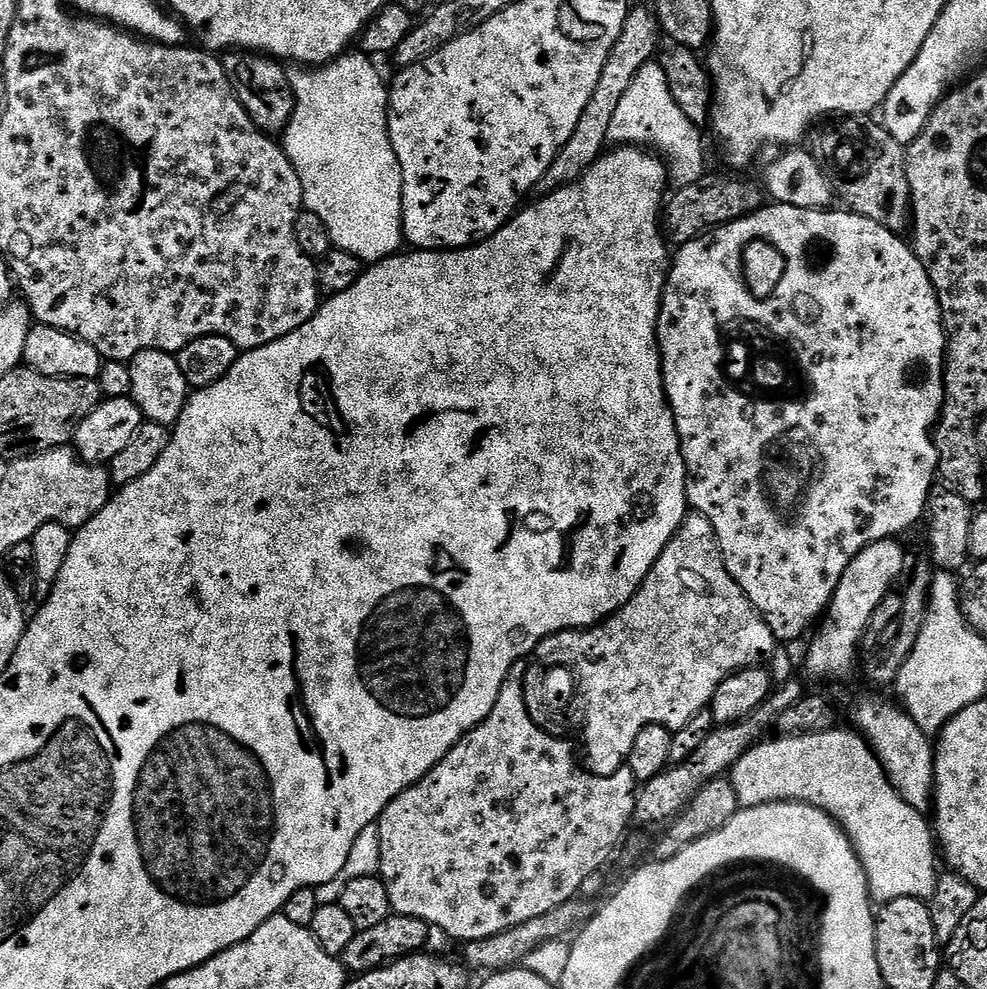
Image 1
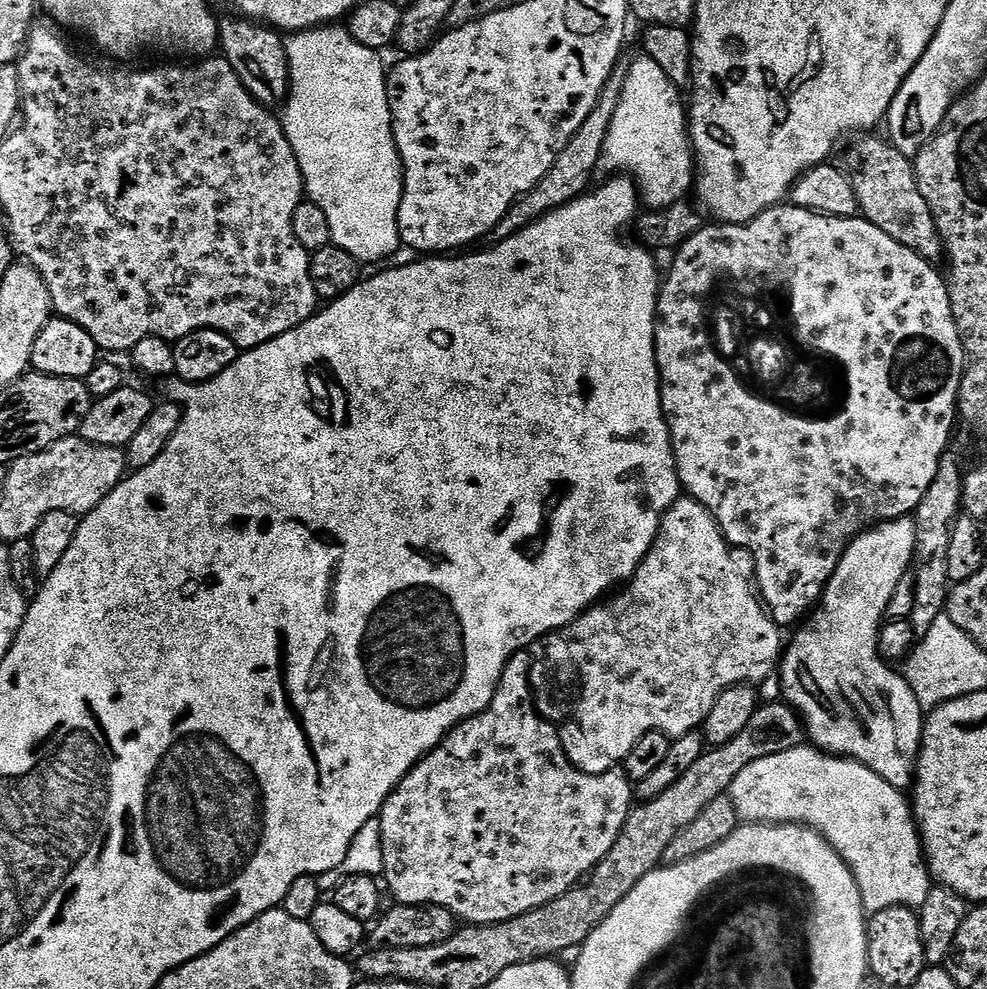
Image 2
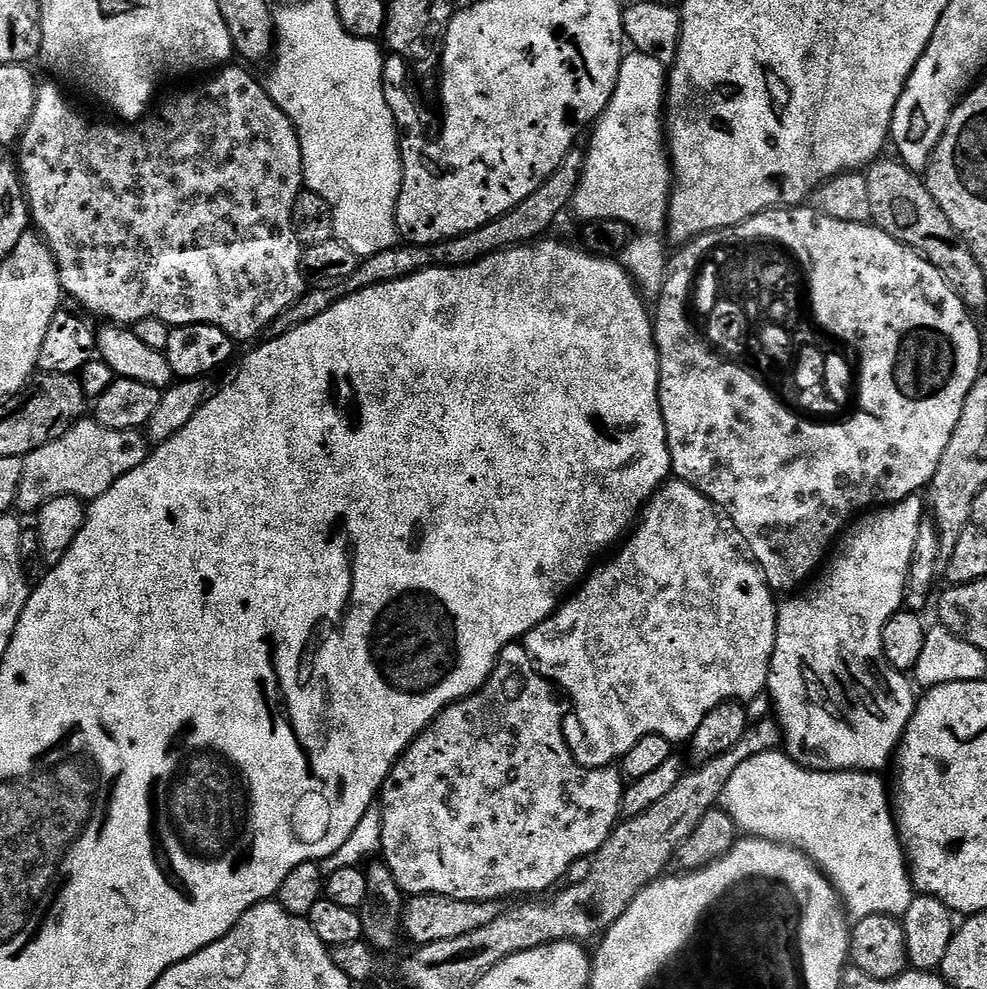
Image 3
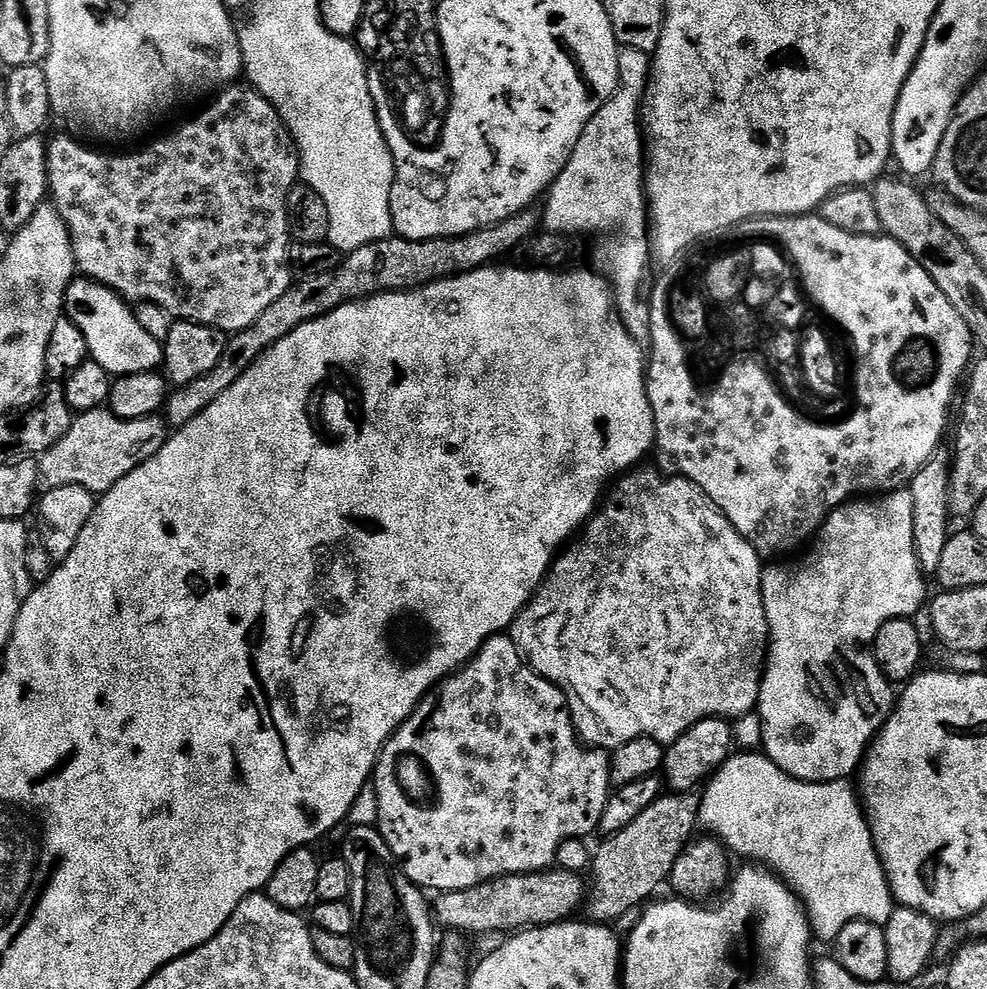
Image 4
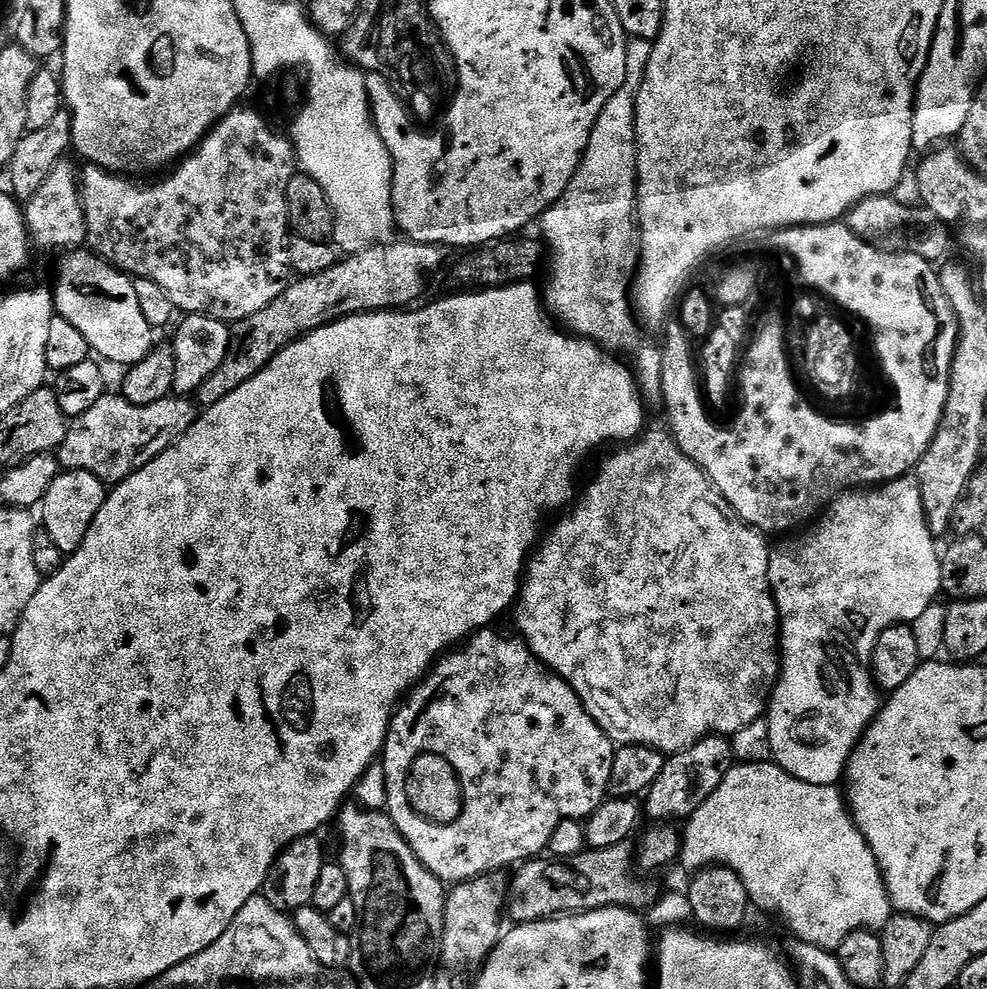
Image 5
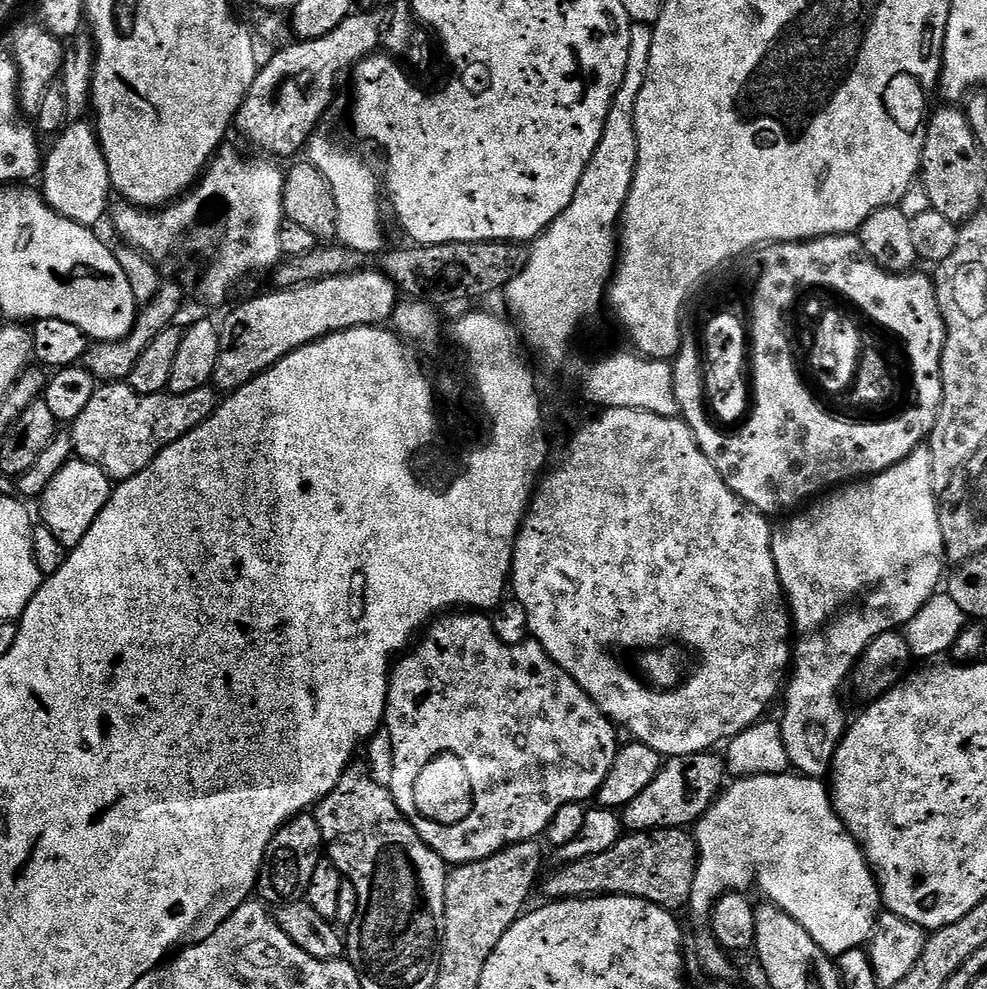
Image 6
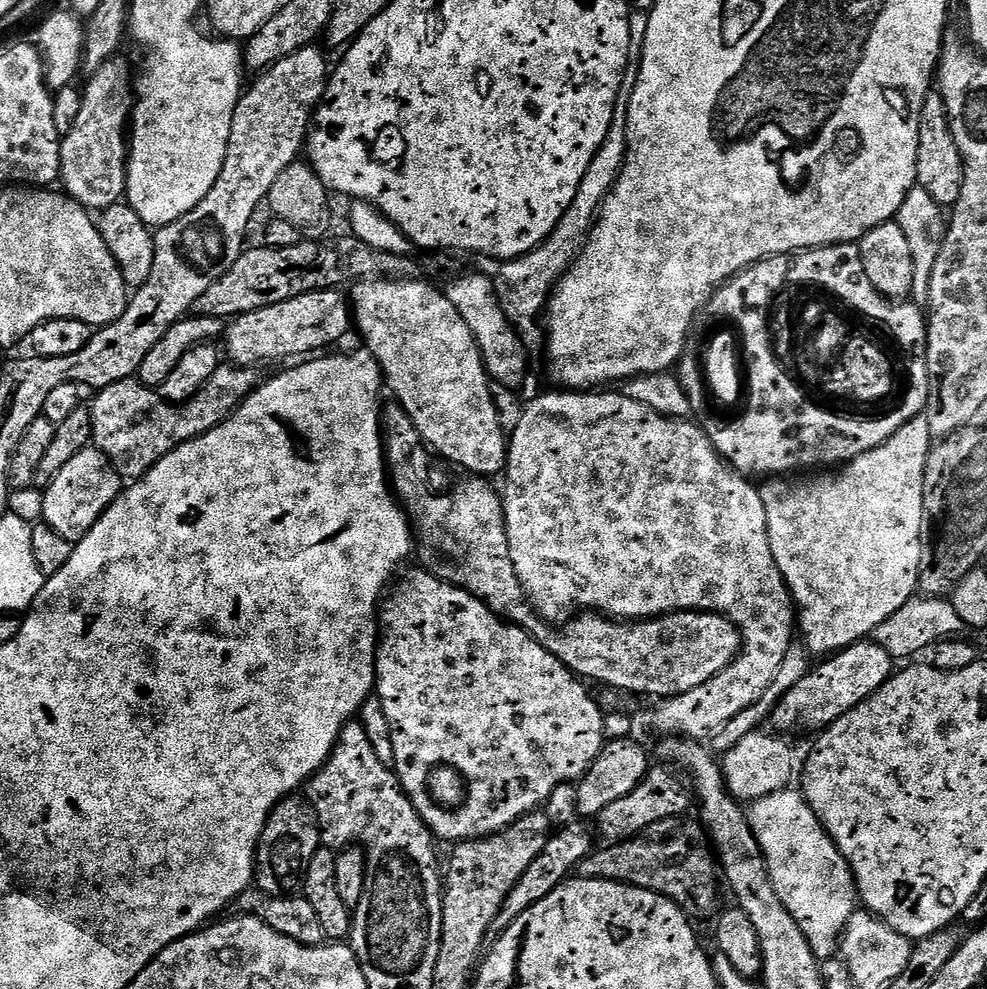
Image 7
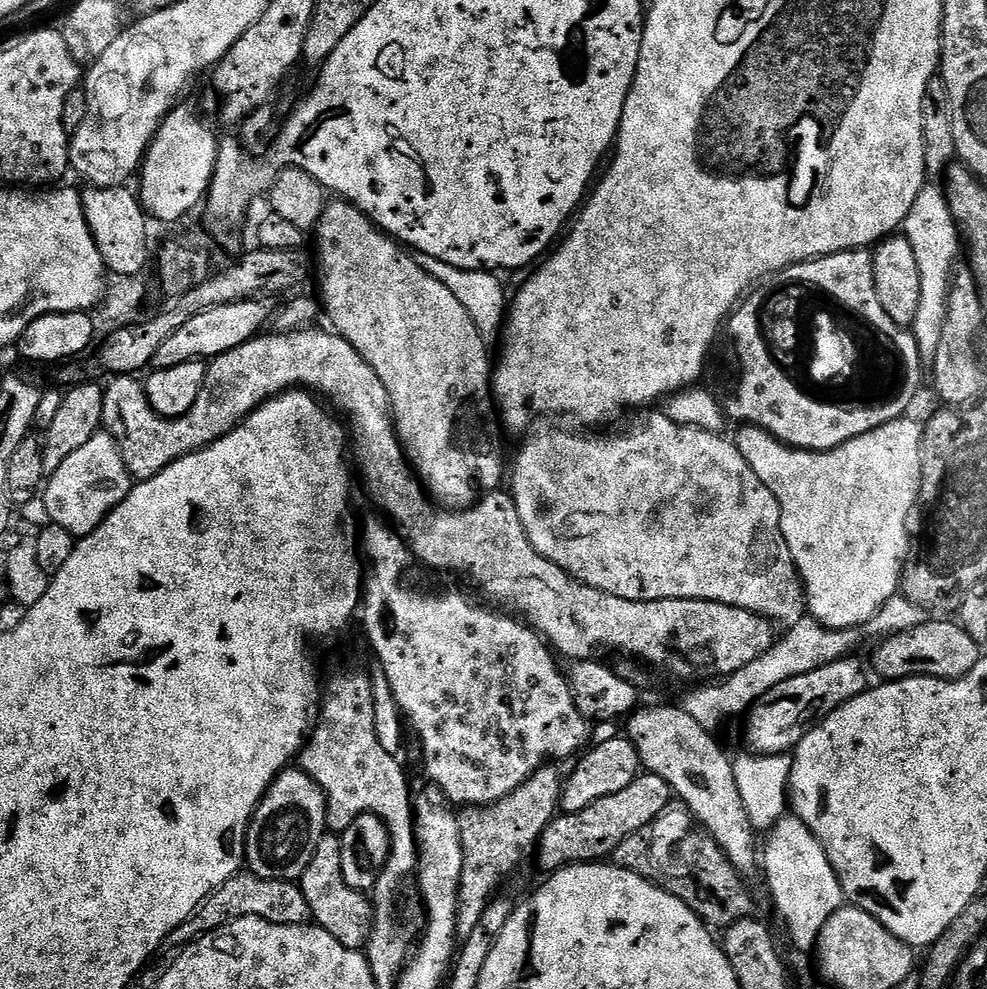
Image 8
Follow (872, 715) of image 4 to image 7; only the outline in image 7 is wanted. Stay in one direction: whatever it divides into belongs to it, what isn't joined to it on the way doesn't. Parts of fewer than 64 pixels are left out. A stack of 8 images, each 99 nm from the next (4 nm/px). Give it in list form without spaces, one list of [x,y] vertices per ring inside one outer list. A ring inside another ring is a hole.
[[[921,414],[898,434],[894,434],[882,446],[854,458],[849,464],[837,467],[827,474],[820,474],[817,480],[808,480],[805,484],[796,484],[792,488],[791,479],[788,478],[768,478],[759,485],[760,497],[766,506],[766,526],[770,534],[770,550],[774,554],[774,562],[782,574],[782,578],[788,584],[792,592],[792,599],[798,609],[798,632],[804,639],[802,644],[813,657],[827,658],[844,648],[849,648],[852,644],[857,644],[860,640],[871,637],[876,627],[894,615],[902,606],[912,600],[917,595],[920,586],[920,573],[922,565],[926,560],[926,544],[924,548],[924,528],[926,532],[926,509],[924,507],[924,471],[928,454],[932,450],[934,438],[930,434],[930,422],[927,416]]]

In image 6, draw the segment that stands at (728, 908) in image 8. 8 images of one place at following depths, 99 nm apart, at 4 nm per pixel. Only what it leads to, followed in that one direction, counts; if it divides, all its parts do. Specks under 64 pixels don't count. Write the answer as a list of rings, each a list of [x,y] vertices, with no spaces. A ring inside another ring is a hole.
[[[659,828],[645,832],[628,832],[621,835],[610,850],[602,854],[594,854],[590,858],[582,858],[573,864],[557,867],[557,872],[552,872],[543,877],[542,888],[549,901],[575,900],[585,896],[633,896],[642,898],[651,904],[657,904],[669,910],[683,909],[690,898],[690,890],[694,886],[696,873],[696,837],[691,831],[683,828]]]

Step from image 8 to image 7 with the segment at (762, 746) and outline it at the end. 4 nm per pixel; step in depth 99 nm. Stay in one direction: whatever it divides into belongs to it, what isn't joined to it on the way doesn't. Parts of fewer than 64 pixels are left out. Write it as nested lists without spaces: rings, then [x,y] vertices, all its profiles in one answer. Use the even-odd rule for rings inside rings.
[[[871,638],[860,640],[857,644],[849,646],[849,648],[844,648],[838,653],[821,659],[777,703],[770,717],[770,724],[776,727],[777,729],[773,729],[780,734],[788,734],[784,732],[812,732],[811,734],[819,734],[825,728],[829,728],[834,722],[838,722],[838,718],[842,718],[842,714],[850,714],[850,710],[854,710],[859,704],[869,700],[894,675],[894,667],[892,668],[892,665],[894,665],[894,659],[891,654],[887,653],[882,646],[876,644],[875,640]]]

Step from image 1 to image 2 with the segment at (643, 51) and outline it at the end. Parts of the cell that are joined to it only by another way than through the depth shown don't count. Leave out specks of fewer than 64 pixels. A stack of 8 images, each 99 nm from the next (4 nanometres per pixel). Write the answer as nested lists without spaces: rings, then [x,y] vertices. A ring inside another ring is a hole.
[[[621,62],[616,65],[616,69],[610,74],[594,110],[590,110],[590,118],[586,118],[586,122],[582,122],[582,126],[578,126],[574,138],[570,138],[568,145],[560,151],[554,166],[550,166],[550,170],[542,178],[542,182],[538,182],[538,186],[526,190],[526,194],[519,196],[510,206],[510,210],[506,210],[506,214],[498,222],[498,226],[494,226],[494,230],[490,233],[493,241],[499,242],[518,234],[518,230],[530,226],[546,213],[566,206],[572,200],[577,200],[579,196],[589,191],[590,185],[593,183],[593,181],[591,182],[592,175],[597,175],[600,166],[600,155],[602,146],[606,142],[606,134],[610,130],[610,121],[614,118],[614,110],[618,110],[618,98],[622,98],[622,86],[626,86],[627,73],[627,63]]]

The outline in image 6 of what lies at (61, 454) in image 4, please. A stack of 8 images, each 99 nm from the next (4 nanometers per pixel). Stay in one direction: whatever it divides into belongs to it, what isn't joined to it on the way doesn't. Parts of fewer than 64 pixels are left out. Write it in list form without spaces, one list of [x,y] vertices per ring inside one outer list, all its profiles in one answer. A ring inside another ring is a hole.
[[[104,382],[97,387],[94,398],[90,398],[86,410],[78,414],[78,418],[70,425],[72,447],[75,455],[81,460],[98,466],[107,474],[109,480],[119,482],[134,478],[162,451],[179,444],[181,438],[190,430],[194,430],[202,422],[206,422],[218,407],[218,392],[215,387],[190,390],[190,394],[173,396],[165,390],[158,394],[138,394],[127,382]]]

